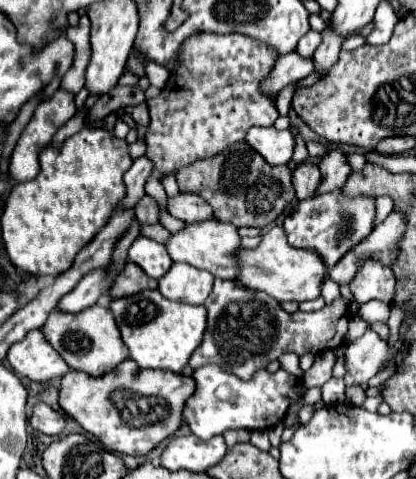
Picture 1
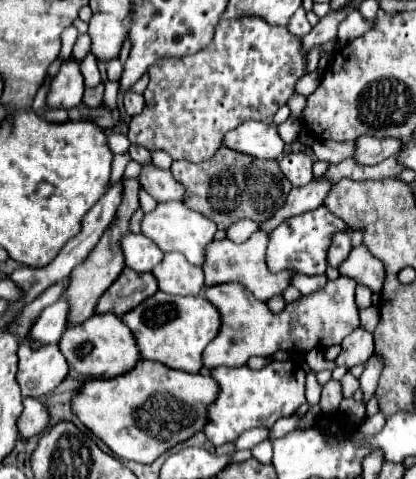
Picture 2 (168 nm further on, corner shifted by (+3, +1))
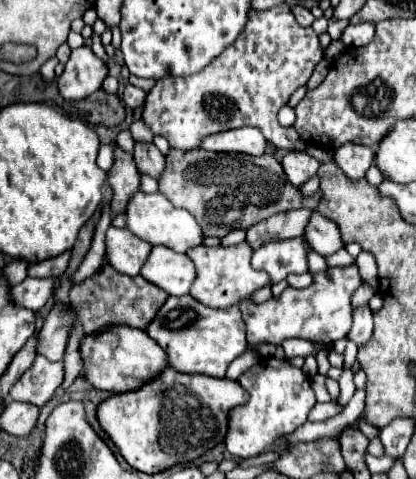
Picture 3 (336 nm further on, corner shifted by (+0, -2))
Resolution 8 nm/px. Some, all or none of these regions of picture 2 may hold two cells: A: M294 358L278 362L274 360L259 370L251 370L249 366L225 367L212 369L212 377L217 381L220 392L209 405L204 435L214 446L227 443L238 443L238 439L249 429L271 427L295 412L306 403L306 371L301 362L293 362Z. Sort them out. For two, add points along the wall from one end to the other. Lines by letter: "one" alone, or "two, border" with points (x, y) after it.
A: one

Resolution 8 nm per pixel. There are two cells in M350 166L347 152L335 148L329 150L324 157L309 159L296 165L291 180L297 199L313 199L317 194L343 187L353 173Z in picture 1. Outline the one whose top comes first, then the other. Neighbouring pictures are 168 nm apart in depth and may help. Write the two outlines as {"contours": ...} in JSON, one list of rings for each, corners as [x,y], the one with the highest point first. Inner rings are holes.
{"contours":[[[[342,149],[329,150],[324,157],[318,159],[317,165],[321,171],[321,183],[317,194],[329,193],[343,187],[353,173],[348,163],[347,152]]],[[[309,159],[294,167],[291,180],[298,200],[317,197],[318,187],[321,183],[321,171],[317,162],[318,159]]]]}

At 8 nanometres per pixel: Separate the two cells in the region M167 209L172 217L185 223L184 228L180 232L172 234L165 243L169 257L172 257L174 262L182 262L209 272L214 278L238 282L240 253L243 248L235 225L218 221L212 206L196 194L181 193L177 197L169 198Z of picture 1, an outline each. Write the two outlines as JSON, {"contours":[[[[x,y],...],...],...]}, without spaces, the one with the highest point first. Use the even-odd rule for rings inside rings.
{"contours":[[[[181,193],[177,197],[169,198],[167,209],[172,217],[184,223],[198,223],[215,218],[212,206],[208,205],[202,197],[191,193]]],[[[213,218],[198,223],[185,223],[180,232],[171,235],[165,246],[174,262],[192,265],[196,269],[211,273],[214,278],[238,282],[240,253],[243,249],[240,241],[235,225]]]]}

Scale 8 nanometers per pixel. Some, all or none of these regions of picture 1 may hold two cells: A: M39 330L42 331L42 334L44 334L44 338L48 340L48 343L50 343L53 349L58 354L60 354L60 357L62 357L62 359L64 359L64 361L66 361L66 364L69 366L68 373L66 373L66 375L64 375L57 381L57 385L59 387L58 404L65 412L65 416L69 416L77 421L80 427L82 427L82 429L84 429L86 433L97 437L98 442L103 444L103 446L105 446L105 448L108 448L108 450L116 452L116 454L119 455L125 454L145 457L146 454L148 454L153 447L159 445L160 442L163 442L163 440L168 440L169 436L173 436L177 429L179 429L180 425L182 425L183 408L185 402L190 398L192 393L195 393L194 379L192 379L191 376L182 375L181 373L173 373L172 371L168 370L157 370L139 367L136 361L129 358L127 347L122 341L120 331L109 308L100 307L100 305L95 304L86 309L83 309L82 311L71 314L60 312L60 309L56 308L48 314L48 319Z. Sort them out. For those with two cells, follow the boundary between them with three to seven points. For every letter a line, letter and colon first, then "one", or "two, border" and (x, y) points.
A: two, border (128, 358), (124, 358), (113, 368), (98, 376), (93, 376), (80, 370), (69, 370)

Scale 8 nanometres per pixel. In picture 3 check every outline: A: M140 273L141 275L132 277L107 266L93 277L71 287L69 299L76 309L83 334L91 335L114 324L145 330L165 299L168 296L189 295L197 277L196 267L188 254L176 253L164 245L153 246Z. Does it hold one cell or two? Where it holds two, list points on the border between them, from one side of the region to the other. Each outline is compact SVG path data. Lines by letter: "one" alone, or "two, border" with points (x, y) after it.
A: two, border (141, 274), (155, 284), (169, 295)

